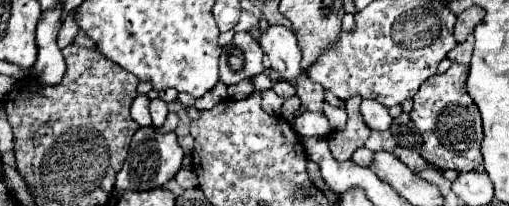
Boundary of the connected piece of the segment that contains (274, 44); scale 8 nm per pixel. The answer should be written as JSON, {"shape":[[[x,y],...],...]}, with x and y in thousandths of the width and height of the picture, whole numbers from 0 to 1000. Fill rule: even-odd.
{"shape":[[[528,121],[525,150],[513,160],[509,218],[517,257],[528,277],[532,325],[560,393],[576,393],[591,354],[591,325],[587,325],[591,248],[572,141],[552,121]]]}

